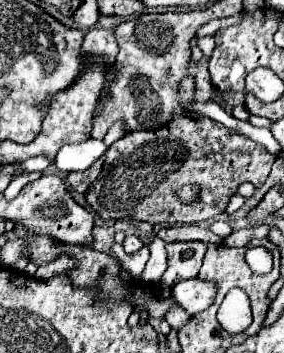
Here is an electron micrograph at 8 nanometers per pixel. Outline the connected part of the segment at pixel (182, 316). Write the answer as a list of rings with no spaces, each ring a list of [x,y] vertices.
[[[172,306],[165,315],[166,321],[172,328],[180,328],[188,321],[189,318],[190,316],[187,312],[179,306]]]

